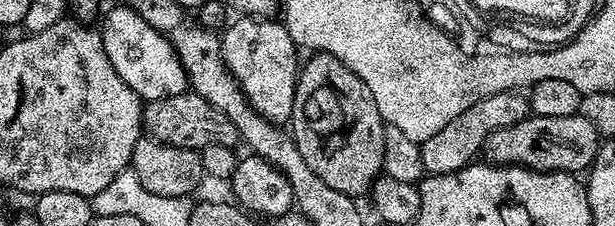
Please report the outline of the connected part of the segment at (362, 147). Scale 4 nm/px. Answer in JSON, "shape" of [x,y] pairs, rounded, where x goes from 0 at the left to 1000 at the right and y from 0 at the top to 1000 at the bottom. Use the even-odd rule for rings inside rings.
{"shape":[[[512,230],[502,257],[506,265],[499,283],[496,270],[485,323],[485,376],[468,553],[478,637],[488,664],[494,717],[501,717],[501,735],[507,735],[512,770],[533,823],[540,823],[540,841],[553,841],[553,858],[561,867],[593,872],[608,801],[623,774],[629,544],[611,487],[611,434],[605,434],[605,398],[592,381],[589,350],[558,265],[538,230]]]}

